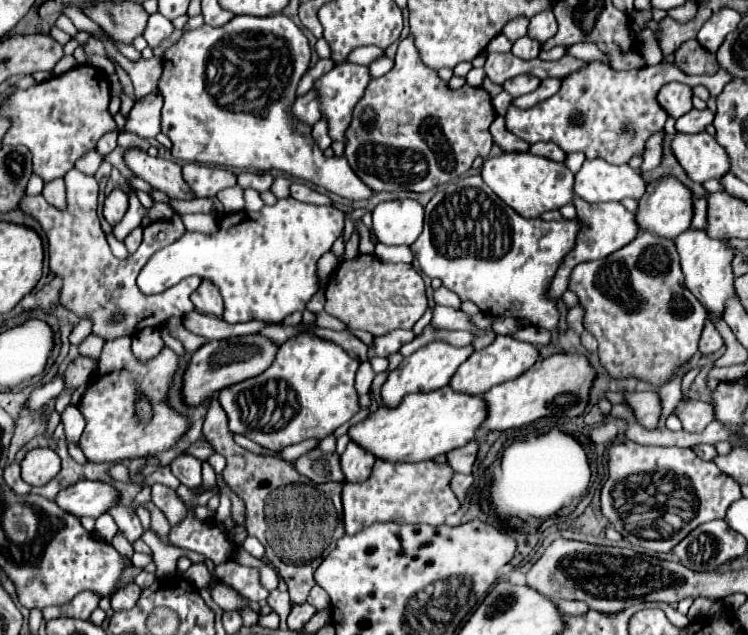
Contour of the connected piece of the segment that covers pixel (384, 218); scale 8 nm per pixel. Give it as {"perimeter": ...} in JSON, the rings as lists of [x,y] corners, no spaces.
{"perimeter":[[[414,198],[380,202],[372,210],[372,220],[378,242],[410,246],[422,234],[424,206]]]}

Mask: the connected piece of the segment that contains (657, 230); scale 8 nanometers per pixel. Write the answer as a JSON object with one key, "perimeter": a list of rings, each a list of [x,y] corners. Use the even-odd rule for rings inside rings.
{"perimeter":[[[660,178],[650,182],[644,196],[638,200],[636,224],[642,230],[650,230],[660,238],[676,238],[678,234],[690,228],[690,218],[692,218],[690,190],[676,178]]]}

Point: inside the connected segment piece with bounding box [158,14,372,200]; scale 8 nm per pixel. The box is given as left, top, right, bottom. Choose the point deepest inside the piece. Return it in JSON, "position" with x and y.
{"position":[227,105]}

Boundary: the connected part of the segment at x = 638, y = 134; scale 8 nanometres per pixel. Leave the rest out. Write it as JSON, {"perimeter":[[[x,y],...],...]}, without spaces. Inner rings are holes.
{"perimeter":[[[590,62],[582,72],[566,76],[558,94],[538,102],[534,108],[524,110],[510,104],[506,128],[528,144],[554,142],[564,152],[584,152],[588,160],[604,158],[608,164],[626,164],[634,154],[642,154],[650,134],[664,128],[668,114],[658,106],[656,94],[664,84],[674,80],[688,86],[702,84],[712,96],[718,96],[732,76],[726,70],[718,70],[712,76],[686,76],[678,66],[666,62],[630,72],[614,72],[606,64]]]}

